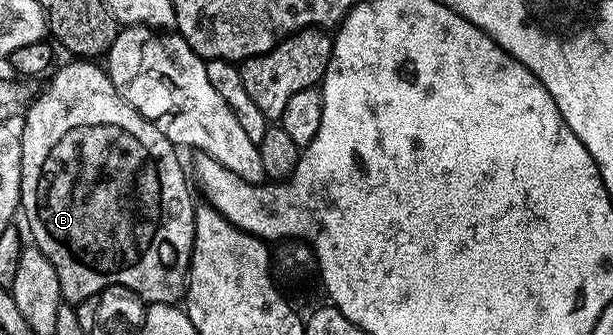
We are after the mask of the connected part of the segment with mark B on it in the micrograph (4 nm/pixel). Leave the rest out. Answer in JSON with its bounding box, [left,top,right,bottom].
[20,59,196,303]

